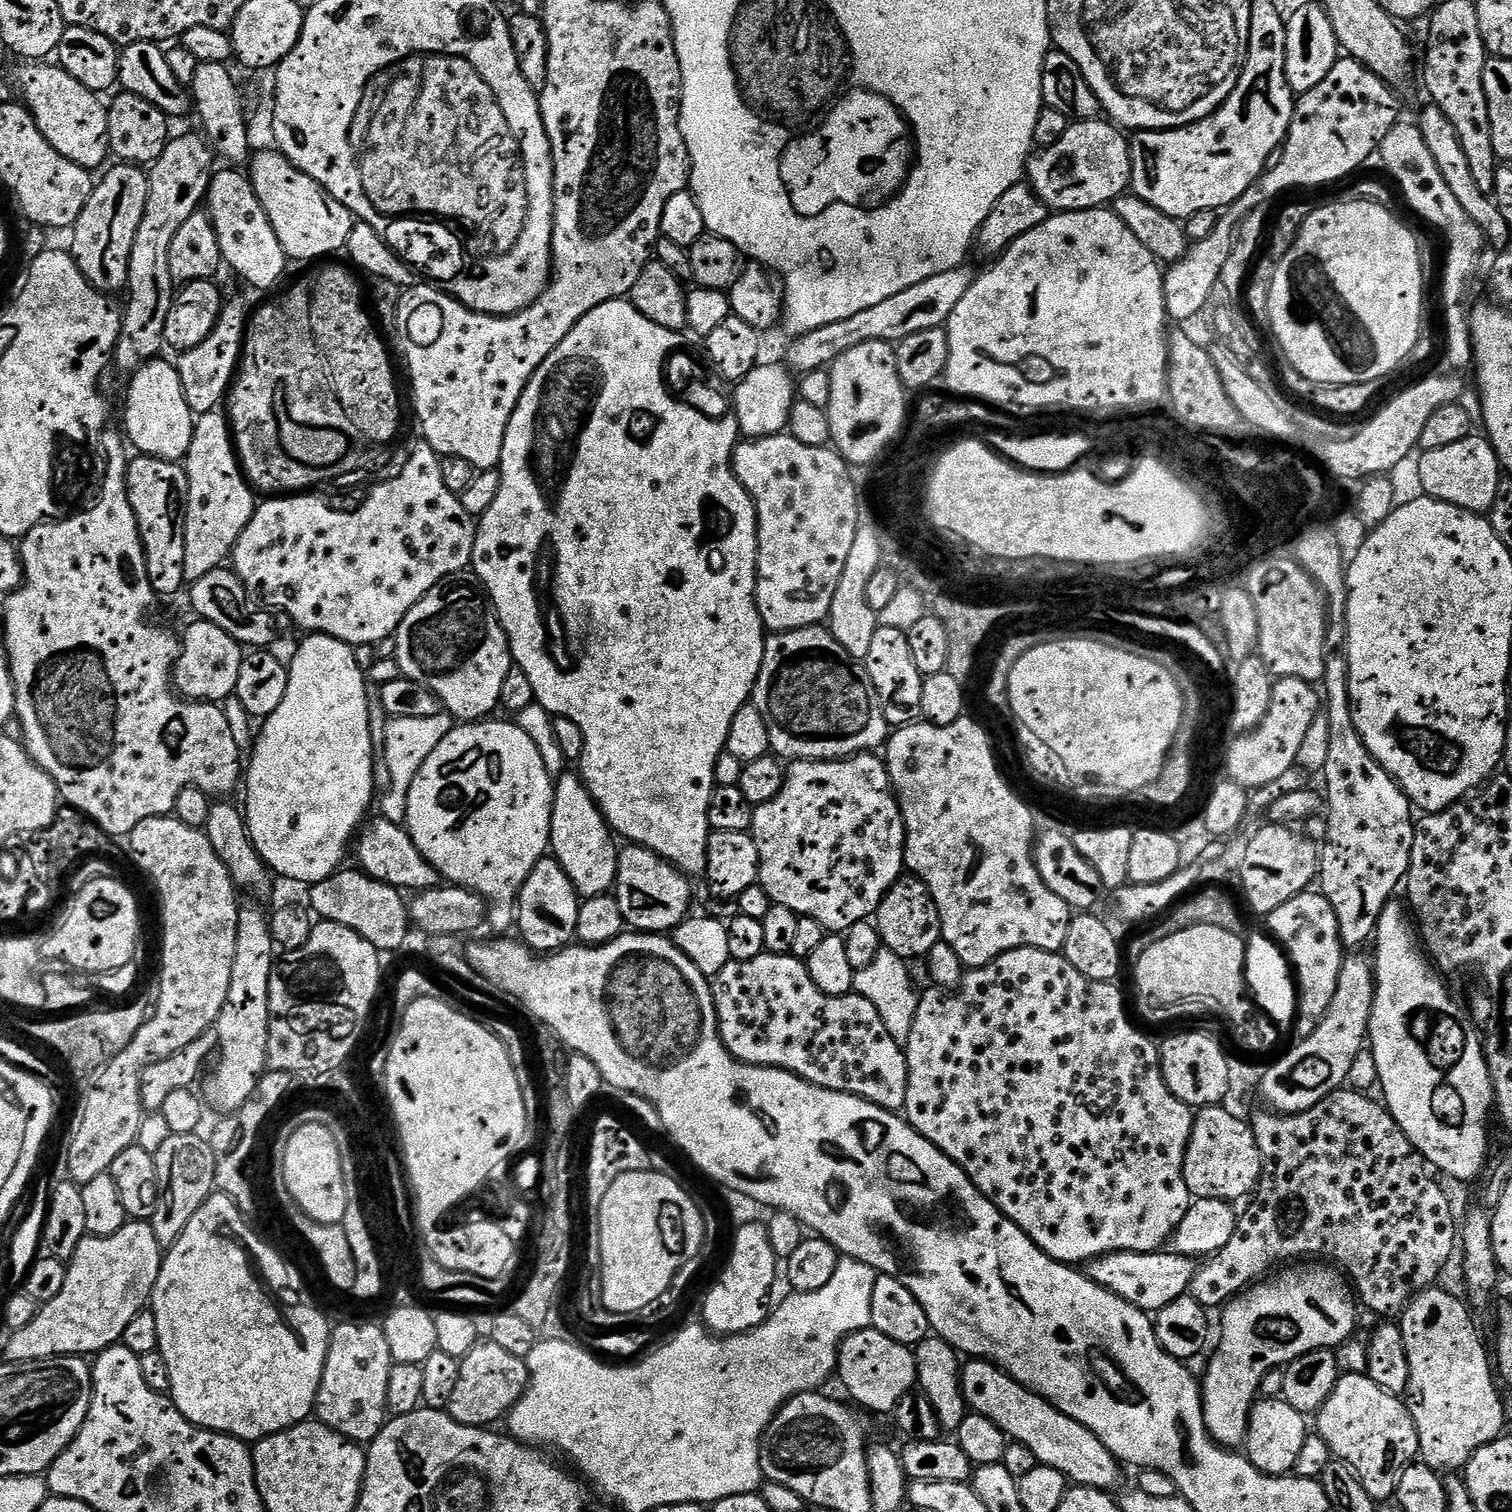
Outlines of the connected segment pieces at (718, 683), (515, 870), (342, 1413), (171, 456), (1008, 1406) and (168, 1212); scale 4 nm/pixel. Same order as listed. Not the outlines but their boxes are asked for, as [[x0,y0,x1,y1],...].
[[470,299,766,878],[406,718,554,934],[315,1323,393,1446],[123,358,196,461],[960,1358,1121,1493],[151,1132,216,1249]]

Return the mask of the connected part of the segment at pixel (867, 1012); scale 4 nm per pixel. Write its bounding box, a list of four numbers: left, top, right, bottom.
[711,952,908,1112]

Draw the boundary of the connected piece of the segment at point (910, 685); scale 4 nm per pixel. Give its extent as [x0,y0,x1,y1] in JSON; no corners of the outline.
[862,627,924,726]

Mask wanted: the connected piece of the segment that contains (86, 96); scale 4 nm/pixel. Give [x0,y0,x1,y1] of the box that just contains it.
[20,62,109,170]

